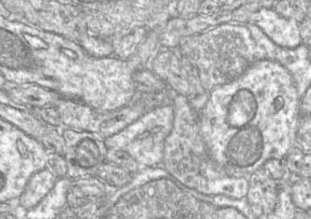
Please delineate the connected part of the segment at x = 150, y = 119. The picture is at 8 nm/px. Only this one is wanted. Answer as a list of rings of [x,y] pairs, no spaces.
[[[173,104],[159,106],[103,142],[107,149],[128,153],[140,167],[161,165],[165,139],[172,130],[173,120]]]

